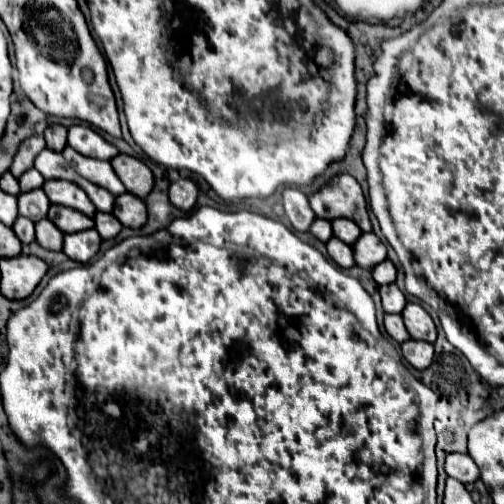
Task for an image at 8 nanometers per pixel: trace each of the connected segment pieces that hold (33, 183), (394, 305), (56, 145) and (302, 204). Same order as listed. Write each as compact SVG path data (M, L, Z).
M29 169L29 171L25 171L25 173L19 177L19 183L21 183L21 193L27 193L27 191L31 191L31 189L43 187L45 179L39 175L37 169Z
M395 283L391 285L381 285L379 287L379 293L381 293L381 299L383 299L383 309L385 313L401 313L407 305L405 301L405 295L397 289Z
M53 123L45 129L45 141L51 151L63 151L67 145L67 129L59 123Z
M285 187L285 191L283 191L283 207L285 207L285 215L289 217L291 225L297 231L309 231L309 225L313 223L315 213L311 211L305 193L301 193L295 187Z

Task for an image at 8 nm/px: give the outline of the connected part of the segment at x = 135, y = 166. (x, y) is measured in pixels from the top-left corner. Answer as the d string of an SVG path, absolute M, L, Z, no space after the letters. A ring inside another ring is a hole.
M119 153L119 155L111 161L111 165L113 165L113 169L117 171L119 179L123 181L123 185L127 187L129 193L133 193L133 195L137 195L137 197L141 197L141 199L145 199L145 197L151 193L155 179L153 179L151 169L149 169L143 161L135 159L135 157L131 157L131 155Z

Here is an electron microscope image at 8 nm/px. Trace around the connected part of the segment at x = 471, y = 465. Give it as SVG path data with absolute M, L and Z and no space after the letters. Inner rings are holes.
M461 453L447 455L445 473L461 483L473 483L479 479L479 467L475 465L475 461L469 455L461 455Z

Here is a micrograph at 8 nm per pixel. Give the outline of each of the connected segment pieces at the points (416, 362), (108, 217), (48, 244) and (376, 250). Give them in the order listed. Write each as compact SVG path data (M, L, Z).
M409 339L401 345L403 357L415 367L415 369L427 369L433 361L433 345L425 343L425 341L417 341L417 339Z
M97 211L93 219L95 219L95 229L99 231L101 239L113 239L113 237L121 231L121 227L123 227L123 225L115 219L113 213L101 213L101 211Z
M49 219L37 221L35 231L37 231L37 243L41 247L51 249L51 251L61 251L63 249L63 233Z
M363 233L357 243L353 245L353 255L355 255L355 265L373 269L377 263L387 259L387 249L385 245L375 237L375 233Z

